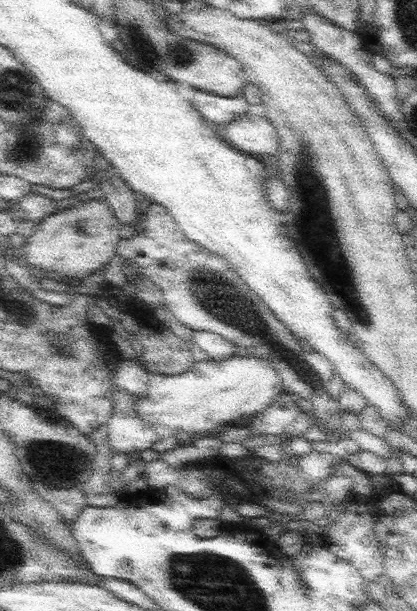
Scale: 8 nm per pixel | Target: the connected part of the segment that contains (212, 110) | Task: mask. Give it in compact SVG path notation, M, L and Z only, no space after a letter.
M199 89L195 91L191 101L206 120L221 125L227 125L236 117L239 117L239 114L247 113L247 107L249 107L248 101L243 94L223 97Z

